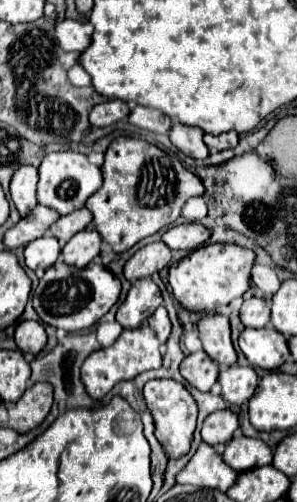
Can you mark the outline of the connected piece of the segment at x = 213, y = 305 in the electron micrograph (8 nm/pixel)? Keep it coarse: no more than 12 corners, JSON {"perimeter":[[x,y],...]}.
{"perimeter":[[203,245],[169,267],[187,311],[217,311],[251,289],[255,251]]}

